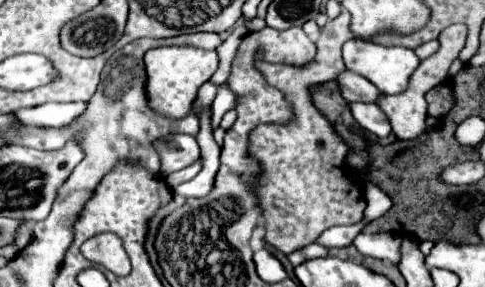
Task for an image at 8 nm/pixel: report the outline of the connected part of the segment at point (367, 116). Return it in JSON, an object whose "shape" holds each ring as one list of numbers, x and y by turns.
{"shape":[[354,102,354,104,350,104,350,108,352,108,352,114,354,114,356,122,364,130,368,130,368,132,372,132,380,138,386,138,390,134,390,122,388,122,386,114,382,114,382,110,378,110,376,104]]}

